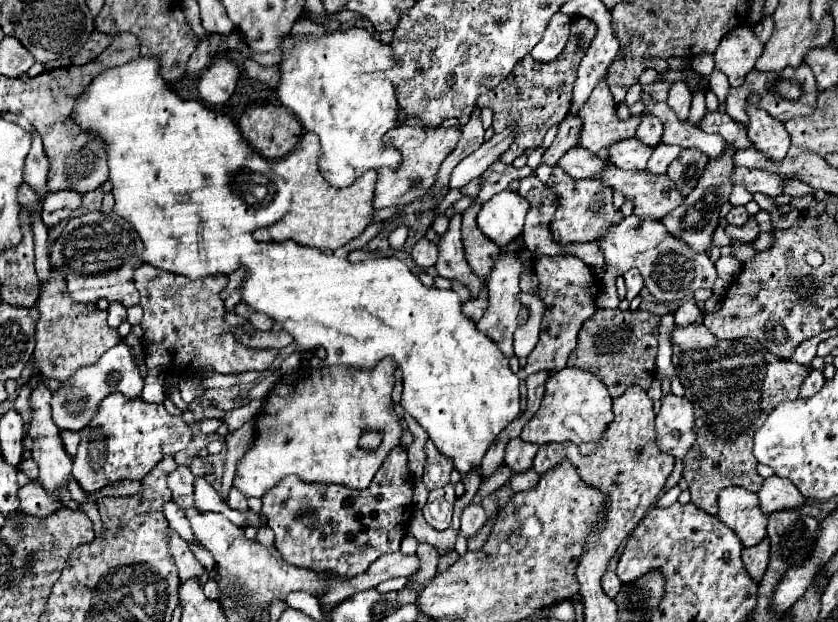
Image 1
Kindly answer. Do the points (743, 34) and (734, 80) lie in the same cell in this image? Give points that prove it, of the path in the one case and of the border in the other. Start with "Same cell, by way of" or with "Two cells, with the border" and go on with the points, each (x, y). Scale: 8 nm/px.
Same cell, by way of (733, 56)

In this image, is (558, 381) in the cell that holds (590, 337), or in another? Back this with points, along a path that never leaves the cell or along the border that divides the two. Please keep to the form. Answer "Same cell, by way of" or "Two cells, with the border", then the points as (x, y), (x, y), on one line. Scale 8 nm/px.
Two cells, with the border (566, 367), (581, 368), (581, 370), (586, 370), (598, 376), (607, 387), (612, 399)

